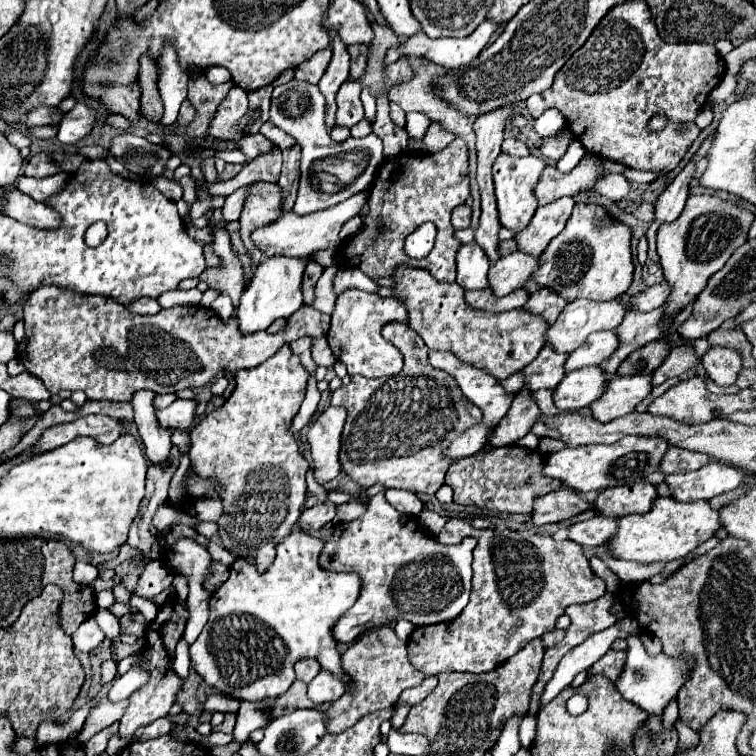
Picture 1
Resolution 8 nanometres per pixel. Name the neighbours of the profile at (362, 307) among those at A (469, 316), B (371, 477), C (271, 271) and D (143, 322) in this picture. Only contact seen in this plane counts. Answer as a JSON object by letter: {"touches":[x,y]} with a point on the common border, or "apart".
{"A":{"touches":[404,307]},"B":{"touches":[389,343]},"C":"apart","D":{"touches":[329,325]}}

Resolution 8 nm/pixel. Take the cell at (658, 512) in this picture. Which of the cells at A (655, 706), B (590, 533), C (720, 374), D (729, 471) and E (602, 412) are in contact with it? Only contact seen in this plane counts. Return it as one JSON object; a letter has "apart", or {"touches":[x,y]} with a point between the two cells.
{"A":"apart","B":{"touches":[614,533]},"C":"apart","D":{"touches":[688,501]},"E":"apart"}

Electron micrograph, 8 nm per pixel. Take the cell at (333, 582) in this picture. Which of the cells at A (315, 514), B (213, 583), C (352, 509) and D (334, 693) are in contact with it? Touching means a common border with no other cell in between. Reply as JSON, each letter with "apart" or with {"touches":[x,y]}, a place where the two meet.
{"A":{"touches":[305,531]},"B":{"touches":[223,582]},"C":"apart","D":{"touches":[336,676]}}

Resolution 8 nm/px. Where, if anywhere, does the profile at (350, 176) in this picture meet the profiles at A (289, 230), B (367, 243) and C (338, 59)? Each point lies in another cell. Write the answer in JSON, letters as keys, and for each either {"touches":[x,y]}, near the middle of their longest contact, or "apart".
{"A":{"touches":[328,207]},"B":{"touches":[377,173]},"C":{"touches":[320,91]}}

